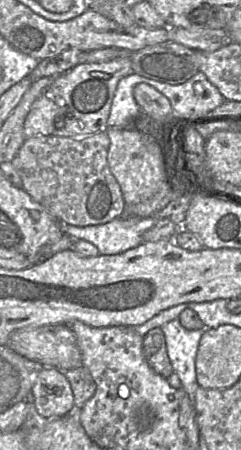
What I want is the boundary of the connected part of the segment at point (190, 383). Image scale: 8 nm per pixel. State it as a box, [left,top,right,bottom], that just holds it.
[161,319,205,402]

